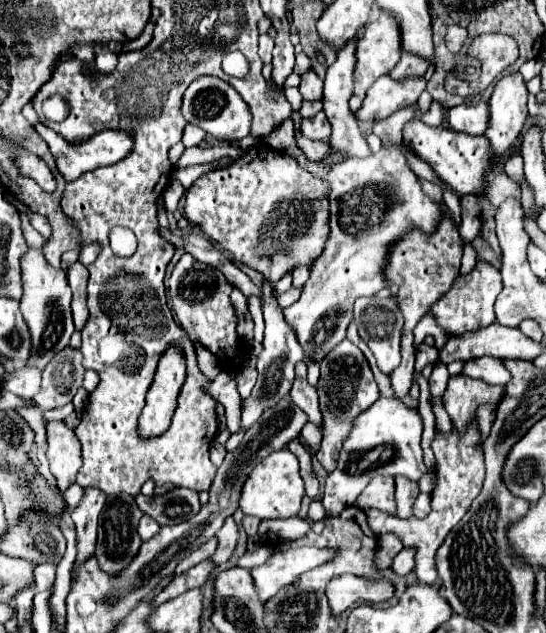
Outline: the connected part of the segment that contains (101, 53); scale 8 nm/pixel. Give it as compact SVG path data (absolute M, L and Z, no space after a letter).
M95 47L95 61L97 61L97 69L103 75L113 73L117 67L117 55L111 53L107 47Z

